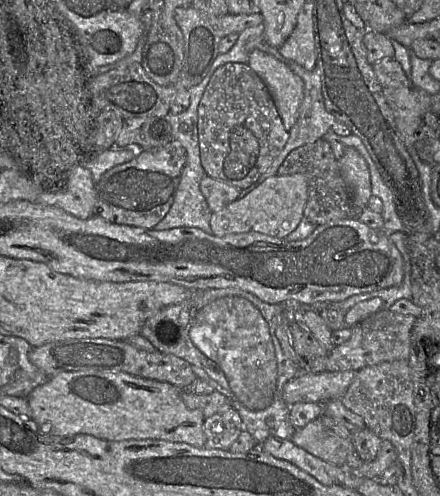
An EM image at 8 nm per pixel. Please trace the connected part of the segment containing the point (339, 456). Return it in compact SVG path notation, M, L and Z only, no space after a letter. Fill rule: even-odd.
M320 417L312 420L303 428L297 428L291 440L313 456L340 467L345 466L349 454L352 454L355 450L352 439L341 437L332 430L326 428L322 424Z

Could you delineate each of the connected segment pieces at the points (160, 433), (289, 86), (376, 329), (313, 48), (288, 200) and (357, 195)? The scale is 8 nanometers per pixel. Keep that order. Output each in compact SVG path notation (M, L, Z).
M76 371L49 377L29 394L27 401L31 410L30 419L36 422L44 436L66 438L87 434L108 441L152 439L204 448L205 417L202 411L189 409L181 393L182 389L170 383L136 377L125 372Z
M254 49L248 65L267 86L287 131L296 124L304 99L304 83L285 63Z
M380 310L354 325L349 340L334 346L328 354L325 371L358 371L366 366L396 360L408 360L411 350L411 331L417 317Z
M306 1L300 10L297 23L279 49L284 58L292 60L305 68L314 70L317 64L317 43L315 38L313 4Z
M303 174L272 176L246 194L227 204L221 210L212 212L210 227L214 236L258 232L284 239L294 231L304 218L308 201L308 186Z
M354 148L346 149L339 161L342 177L347 184L355 210L355 217L367 208L372 196L371 179L368 165L361 154Z

